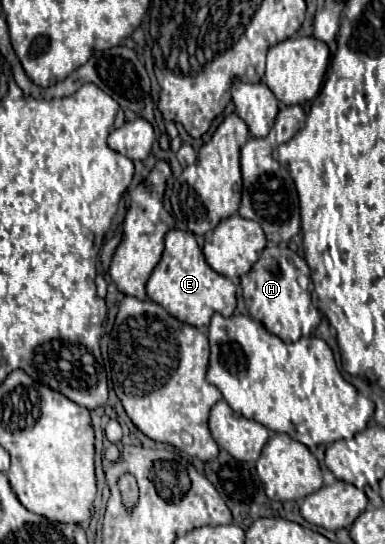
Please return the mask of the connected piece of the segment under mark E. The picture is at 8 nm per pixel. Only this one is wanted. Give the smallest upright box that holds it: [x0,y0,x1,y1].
[147,229,235,327]

